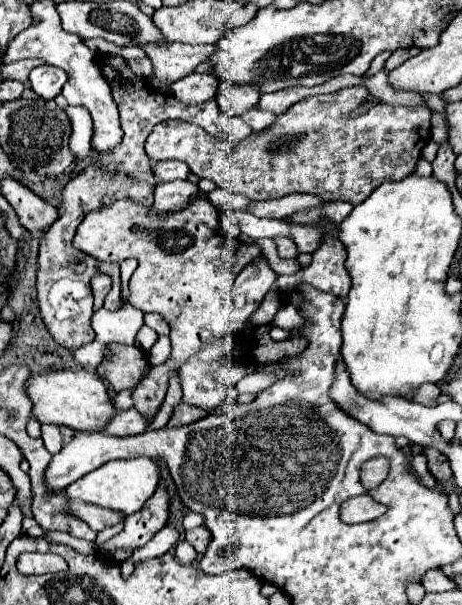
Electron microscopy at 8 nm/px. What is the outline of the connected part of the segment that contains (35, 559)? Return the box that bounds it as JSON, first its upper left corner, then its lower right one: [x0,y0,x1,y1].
[18,552,67,574]

